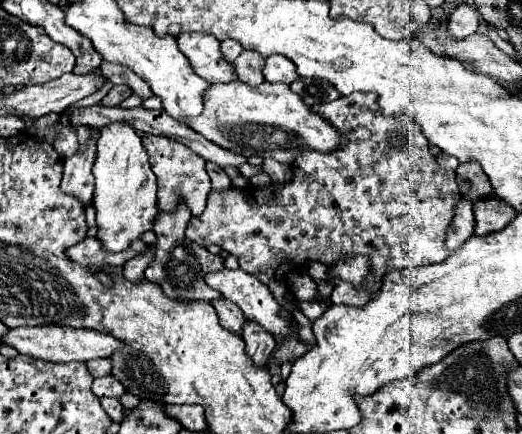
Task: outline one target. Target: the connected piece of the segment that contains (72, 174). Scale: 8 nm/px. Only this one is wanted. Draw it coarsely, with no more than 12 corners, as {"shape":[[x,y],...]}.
{"shape":[[95,141],[65,159],[61,189],[91,203]]}

